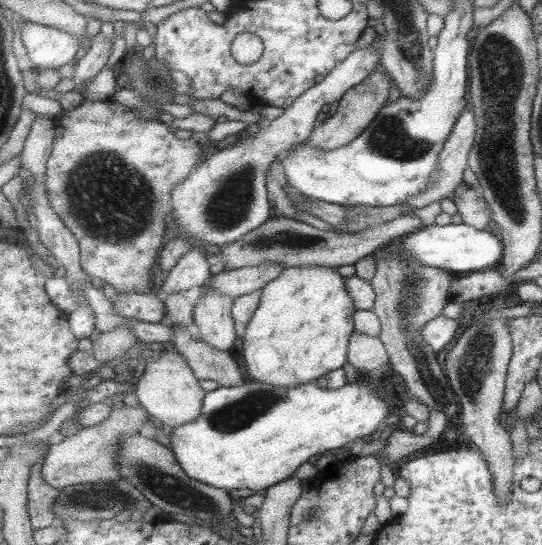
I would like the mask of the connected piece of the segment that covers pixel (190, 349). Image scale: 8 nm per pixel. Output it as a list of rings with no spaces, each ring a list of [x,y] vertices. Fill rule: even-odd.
[[[186,325],[172,327],[175,330],[173,343],[190,361],[190,366],[202,380],[216,380],[224,386],[243,384],[242,368],[230,352],[213,347],[203,338],[196,339]]]

